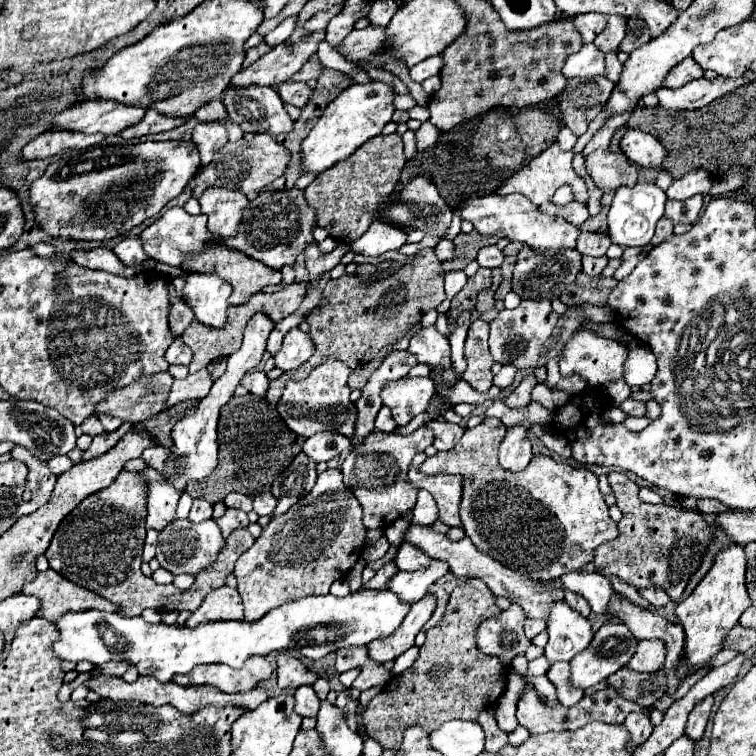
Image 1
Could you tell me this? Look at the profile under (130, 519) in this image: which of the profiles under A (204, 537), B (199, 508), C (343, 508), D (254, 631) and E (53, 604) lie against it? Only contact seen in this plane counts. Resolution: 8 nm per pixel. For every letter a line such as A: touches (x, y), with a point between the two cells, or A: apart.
A: touches (215, 560)
B: apart
C: touches (241, 554)
D: touches (128, 615)
E: touches (84, 587)

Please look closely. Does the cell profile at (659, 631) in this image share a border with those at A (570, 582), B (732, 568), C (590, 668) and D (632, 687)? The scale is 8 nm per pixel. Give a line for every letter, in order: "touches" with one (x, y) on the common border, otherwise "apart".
A: touches (609, 602)
B: touches (681, 652)
C: touches (630, 630)
D: touches (666, 680)

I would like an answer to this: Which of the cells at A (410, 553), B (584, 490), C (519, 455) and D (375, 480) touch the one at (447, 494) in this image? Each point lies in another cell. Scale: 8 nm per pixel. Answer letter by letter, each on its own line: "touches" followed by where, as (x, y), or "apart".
A: apart
B: touches (450, 474)
C: apart
D: touches (408, 471)

